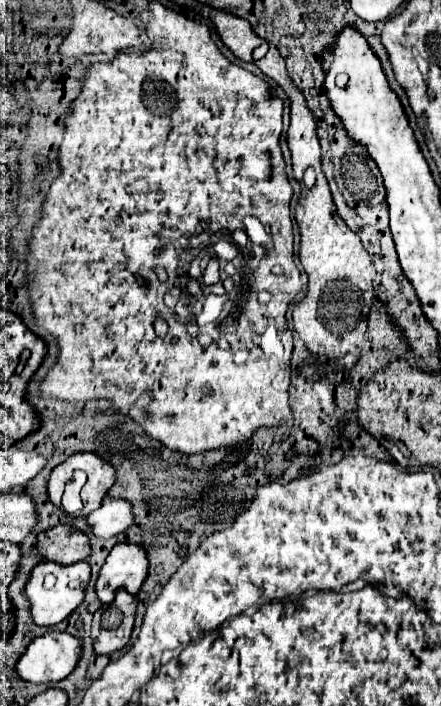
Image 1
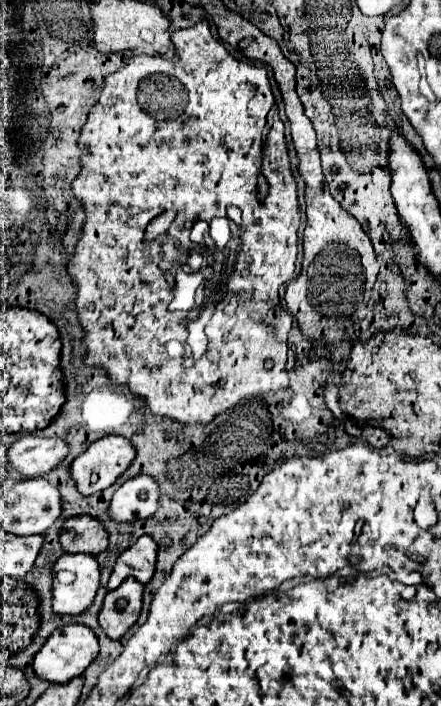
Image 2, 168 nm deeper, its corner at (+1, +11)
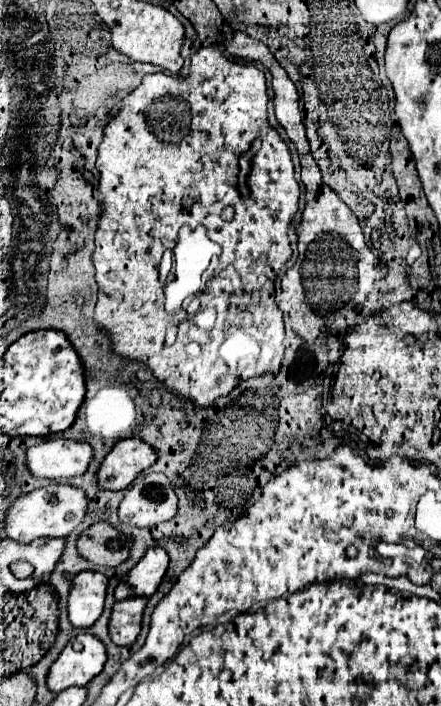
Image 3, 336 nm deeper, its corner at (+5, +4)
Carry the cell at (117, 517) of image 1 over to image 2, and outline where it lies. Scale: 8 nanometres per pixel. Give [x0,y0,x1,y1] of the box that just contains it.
[111,475,161,523]

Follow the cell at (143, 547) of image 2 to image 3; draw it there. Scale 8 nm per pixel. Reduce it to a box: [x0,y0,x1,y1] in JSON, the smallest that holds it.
[115,548,169,600]

